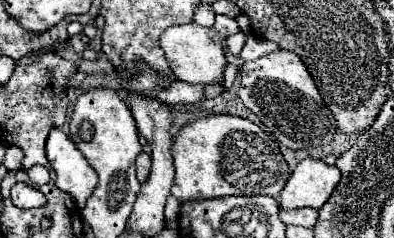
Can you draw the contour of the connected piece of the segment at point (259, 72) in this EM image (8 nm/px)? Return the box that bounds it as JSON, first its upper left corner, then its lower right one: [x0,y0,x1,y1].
[240,49,336,149]

